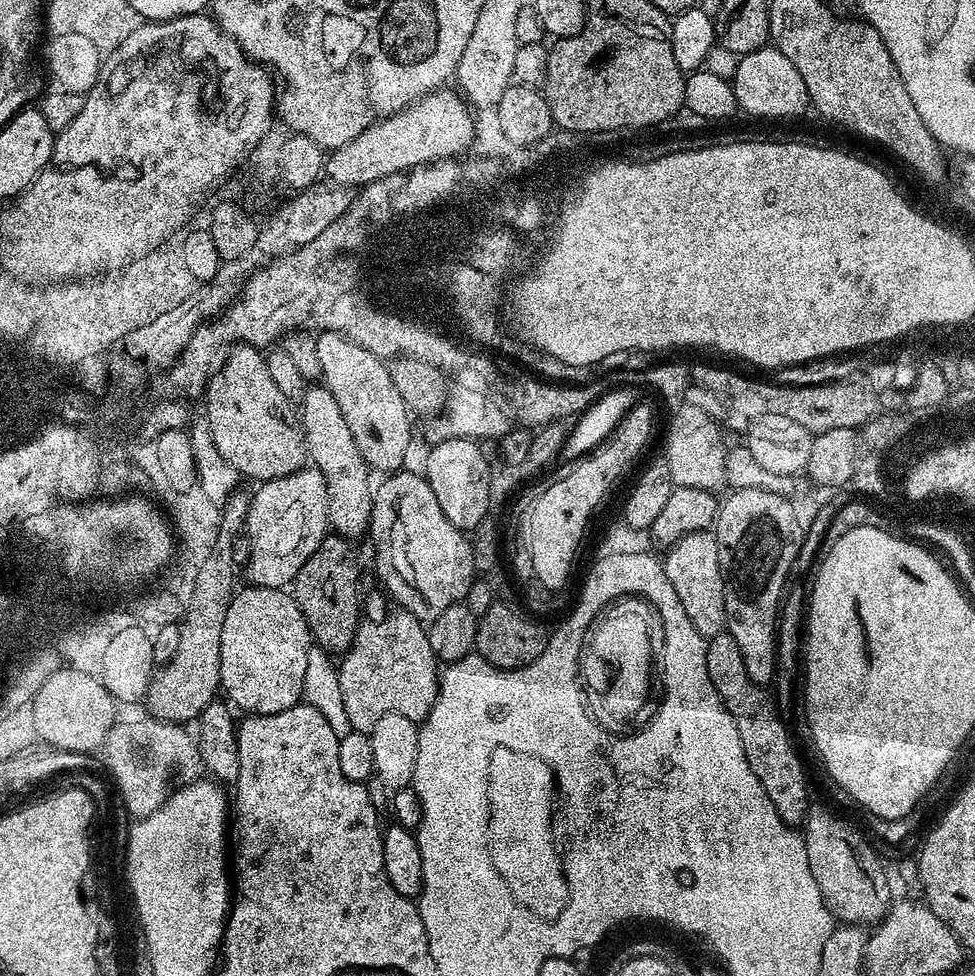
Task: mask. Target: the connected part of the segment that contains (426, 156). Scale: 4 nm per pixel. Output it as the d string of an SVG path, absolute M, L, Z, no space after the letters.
M448 86L426 93L400 112L362 130L362 134L346 142L346 146L335 149L324 161L326 176L332 179L329 181L333 185L356 190L387 180L395 172L407 172L433 160L444 159L445 153L464 147L471 136L471 124L463 108L466 103L459 91Z

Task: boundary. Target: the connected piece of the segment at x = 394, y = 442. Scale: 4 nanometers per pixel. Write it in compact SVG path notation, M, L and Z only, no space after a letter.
M325 331L316 336L316 345L323 387L334 394L334 402L338 402L342 418L346 420L346 426L350 426L350 434L354 434L354 446L358 446L369 469L376 471L377 468L380 474L391 474L403 469L408 447L412 444L414 420L385 366L380 367L374 354L369 351Z

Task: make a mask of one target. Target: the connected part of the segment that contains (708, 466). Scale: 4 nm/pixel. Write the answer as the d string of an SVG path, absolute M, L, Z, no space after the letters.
M684 408L676 419L668 420L668 437L664 440L663 455L670 466L670 478L677 488L724 488L726 480L726 460L729 445L724 445L725 433L719 424L706 412L696 412L696 408Z

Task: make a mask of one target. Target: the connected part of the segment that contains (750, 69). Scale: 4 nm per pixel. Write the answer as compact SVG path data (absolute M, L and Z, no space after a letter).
M765 46L739 57L731 82L736 107L741 113L749 112L752 116L769 116L776 120L779 116L803 117L810 108L806 84L797 67L773 46Z

